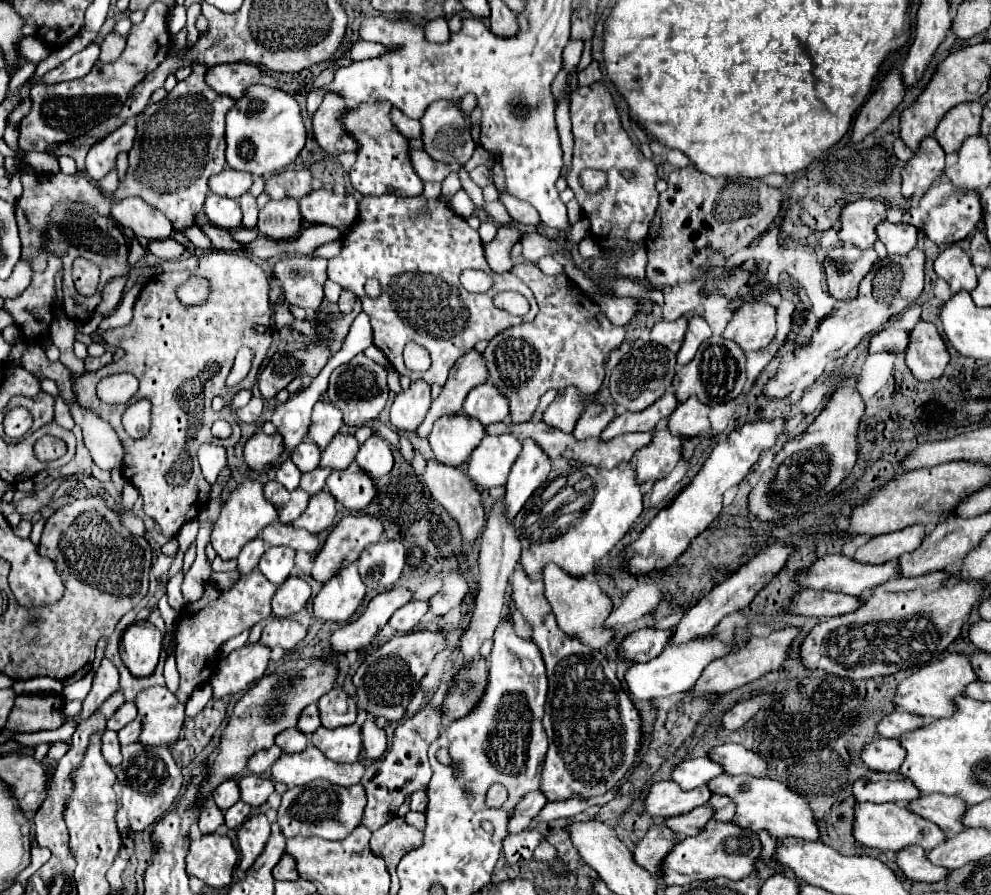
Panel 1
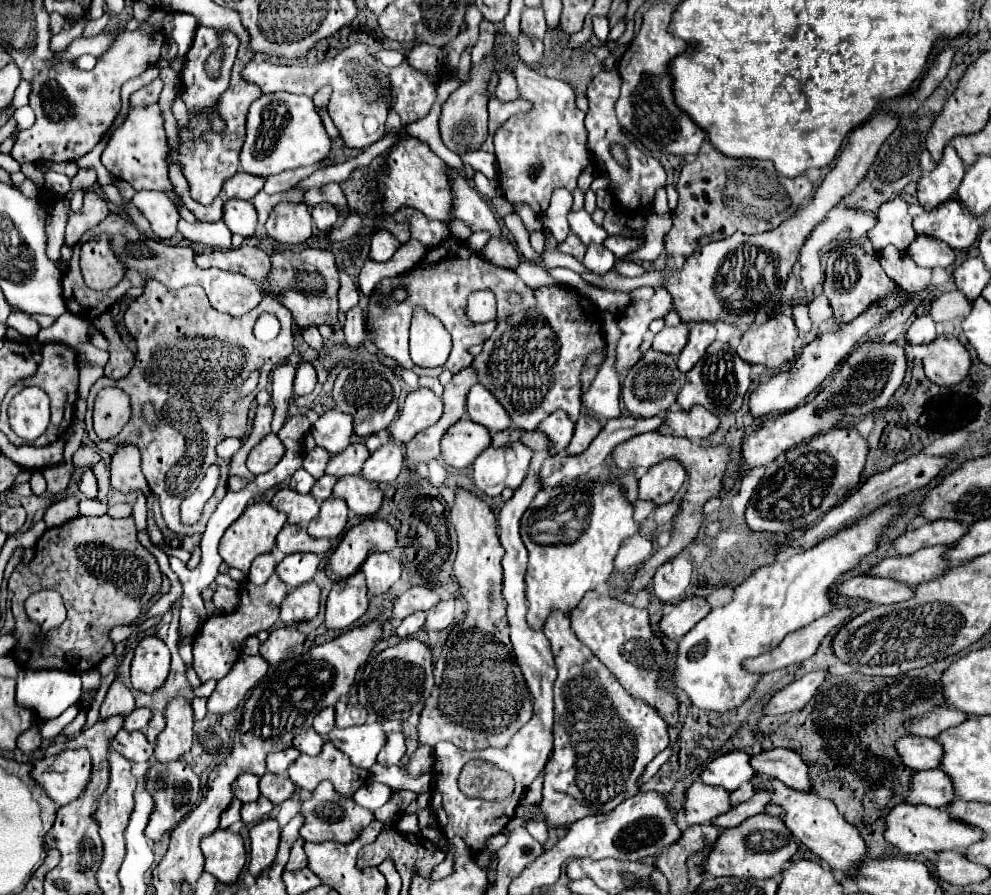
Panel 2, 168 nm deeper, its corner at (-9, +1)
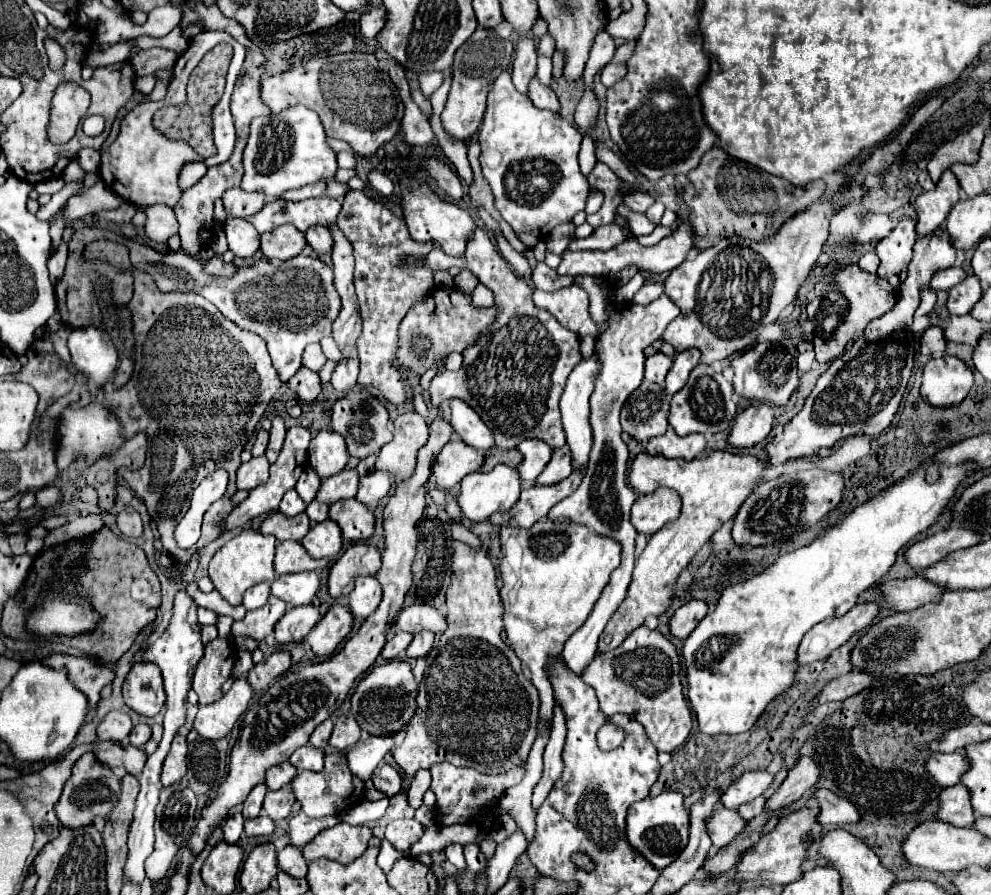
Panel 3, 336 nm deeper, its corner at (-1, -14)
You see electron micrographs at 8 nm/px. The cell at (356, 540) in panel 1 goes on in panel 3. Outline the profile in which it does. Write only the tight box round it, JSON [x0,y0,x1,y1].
[327,543,381,597]

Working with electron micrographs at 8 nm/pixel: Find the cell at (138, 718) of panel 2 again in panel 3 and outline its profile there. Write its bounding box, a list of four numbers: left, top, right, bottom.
[129,725,151,749]

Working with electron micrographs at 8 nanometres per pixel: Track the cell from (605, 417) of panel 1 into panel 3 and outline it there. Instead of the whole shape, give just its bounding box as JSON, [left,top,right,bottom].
[539,445,573,485]

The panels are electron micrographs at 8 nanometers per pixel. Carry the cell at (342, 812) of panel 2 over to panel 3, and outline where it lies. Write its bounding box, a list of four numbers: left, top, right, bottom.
[303,823,371,865]

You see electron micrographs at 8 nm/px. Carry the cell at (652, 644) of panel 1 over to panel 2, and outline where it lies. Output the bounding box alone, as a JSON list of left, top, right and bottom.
[661,596,709,638]

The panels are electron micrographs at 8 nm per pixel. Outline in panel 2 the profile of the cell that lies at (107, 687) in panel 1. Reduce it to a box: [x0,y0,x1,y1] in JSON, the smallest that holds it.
[101,680,135,718]

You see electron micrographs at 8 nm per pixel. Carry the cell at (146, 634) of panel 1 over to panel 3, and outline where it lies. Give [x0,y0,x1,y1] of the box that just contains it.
[123,663,165,717]

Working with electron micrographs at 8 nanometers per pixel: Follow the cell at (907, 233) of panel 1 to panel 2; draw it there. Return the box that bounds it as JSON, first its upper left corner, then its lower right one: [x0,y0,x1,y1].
[907,236,955,268]

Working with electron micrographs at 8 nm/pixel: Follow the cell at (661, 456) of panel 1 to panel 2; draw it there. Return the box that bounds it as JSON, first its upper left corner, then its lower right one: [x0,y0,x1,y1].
[639,460,685,504]

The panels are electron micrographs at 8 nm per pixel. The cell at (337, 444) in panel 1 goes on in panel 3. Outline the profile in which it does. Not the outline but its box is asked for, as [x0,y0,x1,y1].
[317,469,359,505]

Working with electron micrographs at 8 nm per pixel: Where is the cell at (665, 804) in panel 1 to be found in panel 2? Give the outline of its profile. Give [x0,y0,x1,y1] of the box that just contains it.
[685,782,731,824]

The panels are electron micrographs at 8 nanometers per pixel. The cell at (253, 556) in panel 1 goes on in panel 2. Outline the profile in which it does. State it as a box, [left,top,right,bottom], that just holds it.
[249,554,275,586]

